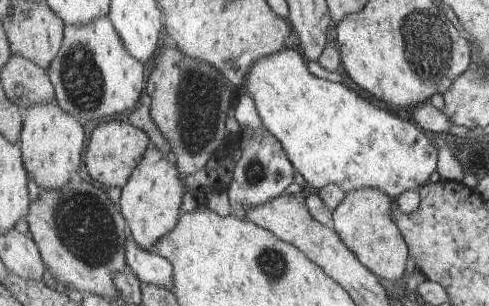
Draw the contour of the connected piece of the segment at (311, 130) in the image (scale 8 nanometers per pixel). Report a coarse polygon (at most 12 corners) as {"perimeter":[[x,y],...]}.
{"perimeter":[[260,58],[241,92],[307,189],[420,190],[433,136],[312,75]]}

